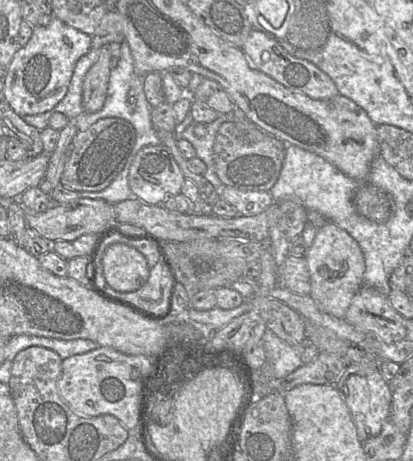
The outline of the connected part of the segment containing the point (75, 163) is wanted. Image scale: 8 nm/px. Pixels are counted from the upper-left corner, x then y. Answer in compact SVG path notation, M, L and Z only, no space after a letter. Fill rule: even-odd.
M100 119L77 133L72 150L61 175L61 185L72 191L100 192L107 188L121 172L136 141L134 127L124 119Z

